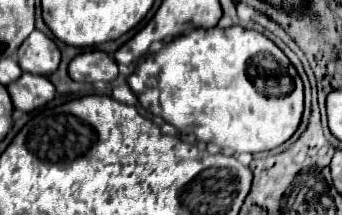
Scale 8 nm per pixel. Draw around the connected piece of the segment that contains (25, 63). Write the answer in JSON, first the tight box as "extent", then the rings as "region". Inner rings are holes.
{"extent":[19,29,61,77],"region":[[[37,29],[35,33],[31,33],[29,43],[23,41],[23,45],[19,47],[19,67],[23,71],[47,77],[57,71],[59,63],[61,63],[59,47]]]}

